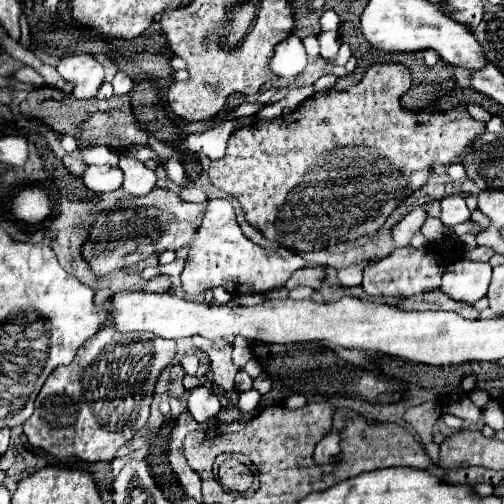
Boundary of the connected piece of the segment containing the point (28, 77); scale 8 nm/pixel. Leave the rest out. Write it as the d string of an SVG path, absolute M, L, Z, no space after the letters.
M23 66L20 70L16 71L15 79L23 83L33 84L36 87L44 86L43 77L29 66Z

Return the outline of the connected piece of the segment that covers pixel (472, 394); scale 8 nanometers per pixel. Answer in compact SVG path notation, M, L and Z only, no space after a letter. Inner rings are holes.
M479 387L471 389L471 391L467 393L467 397L469 397L469 399L475 403L475 407L479 407L479 409L485 409L487 403L493 399L485 389L479 389Z

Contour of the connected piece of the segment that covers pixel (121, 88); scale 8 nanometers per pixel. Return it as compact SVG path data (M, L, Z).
M118 71L111 82L115 95L124 95L133 88L133 81L122 71Z

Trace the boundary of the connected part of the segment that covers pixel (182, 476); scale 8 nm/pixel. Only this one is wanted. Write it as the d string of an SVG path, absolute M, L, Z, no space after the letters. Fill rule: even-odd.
M171 445L169 449L169 463L173 469L173 475L177 479L177 483L183 487L183 491L193 497L195 501L201 501L201 479L195 471L191 471L191 467L187 467L187 461L183 459L183 451L175 445Z

